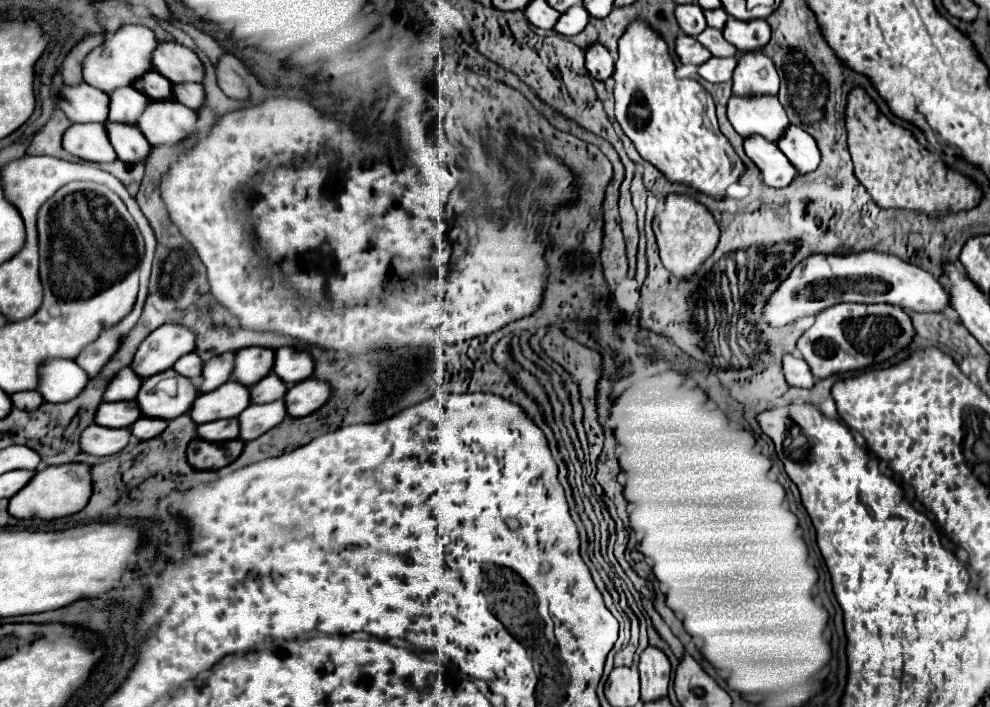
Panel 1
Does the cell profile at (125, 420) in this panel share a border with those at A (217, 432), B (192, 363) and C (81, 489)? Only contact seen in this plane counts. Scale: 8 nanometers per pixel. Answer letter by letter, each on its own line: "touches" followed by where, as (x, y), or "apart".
A: apart
B: apart
C: apart

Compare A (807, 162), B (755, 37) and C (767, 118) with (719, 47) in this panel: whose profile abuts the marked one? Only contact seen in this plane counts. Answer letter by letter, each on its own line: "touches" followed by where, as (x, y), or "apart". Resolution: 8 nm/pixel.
A: apart
B: touches (728, 41)
C: apart

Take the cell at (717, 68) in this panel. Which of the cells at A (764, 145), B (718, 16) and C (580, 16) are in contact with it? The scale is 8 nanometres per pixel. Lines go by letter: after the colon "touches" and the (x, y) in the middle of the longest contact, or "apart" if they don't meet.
A: apart
B: apart
C: apart

